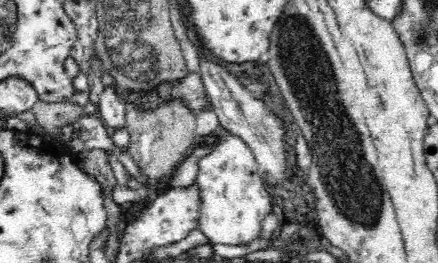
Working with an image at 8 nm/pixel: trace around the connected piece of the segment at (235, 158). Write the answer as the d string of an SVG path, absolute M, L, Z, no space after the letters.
M221 128L214 137L217 142L197 163L196 182L202 196L199 230L206 242L215 245L245 245L257 237L263 218L276 210L274 201L265 189L251 147L238 135L231 135Z

